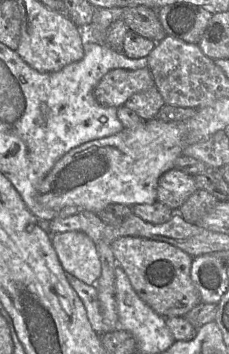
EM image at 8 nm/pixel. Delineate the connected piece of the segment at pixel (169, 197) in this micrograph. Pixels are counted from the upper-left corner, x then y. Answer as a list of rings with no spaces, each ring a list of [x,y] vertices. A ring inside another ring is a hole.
[[[172,168],[159,178],[157,201],[178,212],[181,205],[197,190],[194,176]]]

